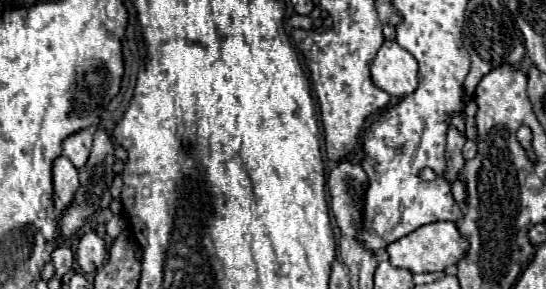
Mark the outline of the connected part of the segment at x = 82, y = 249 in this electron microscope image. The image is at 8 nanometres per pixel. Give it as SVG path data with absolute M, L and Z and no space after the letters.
M85 233L77 245L77 263L85 273L95 273L107 259L105 241L95 233Z

